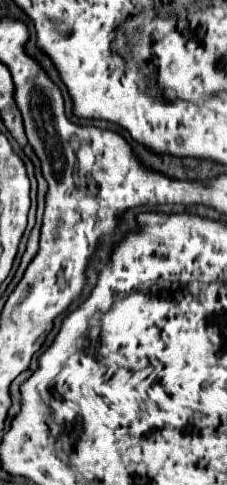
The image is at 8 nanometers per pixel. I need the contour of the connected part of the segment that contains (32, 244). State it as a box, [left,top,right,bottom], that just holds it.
[19,208,41,274]

